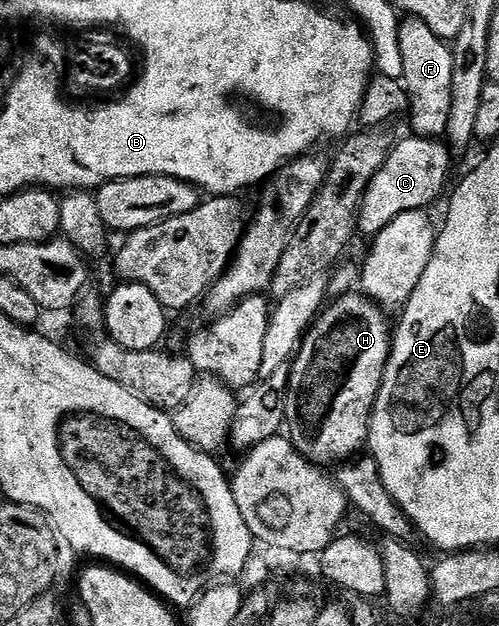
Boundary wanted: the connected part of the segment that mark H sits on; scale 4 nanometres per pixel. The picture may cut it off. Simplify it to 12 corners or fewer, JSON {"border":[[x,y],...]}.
{"border":[[332,299],[293,361],[316,466],[364,451],[393,324]]}

